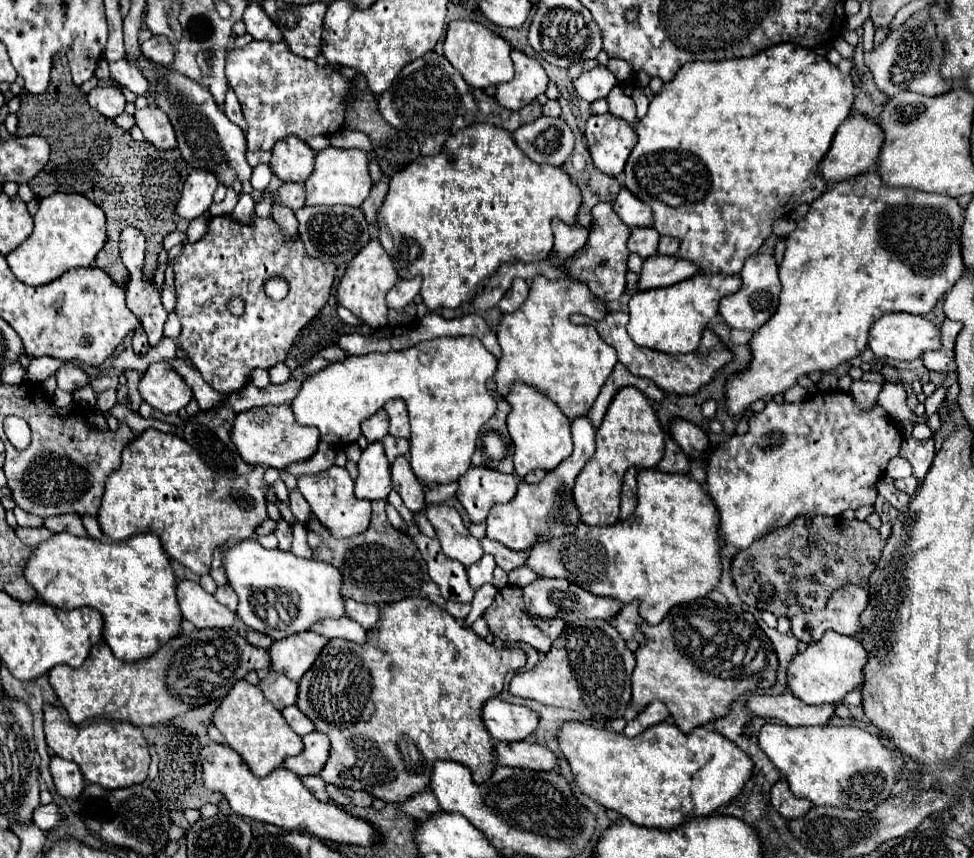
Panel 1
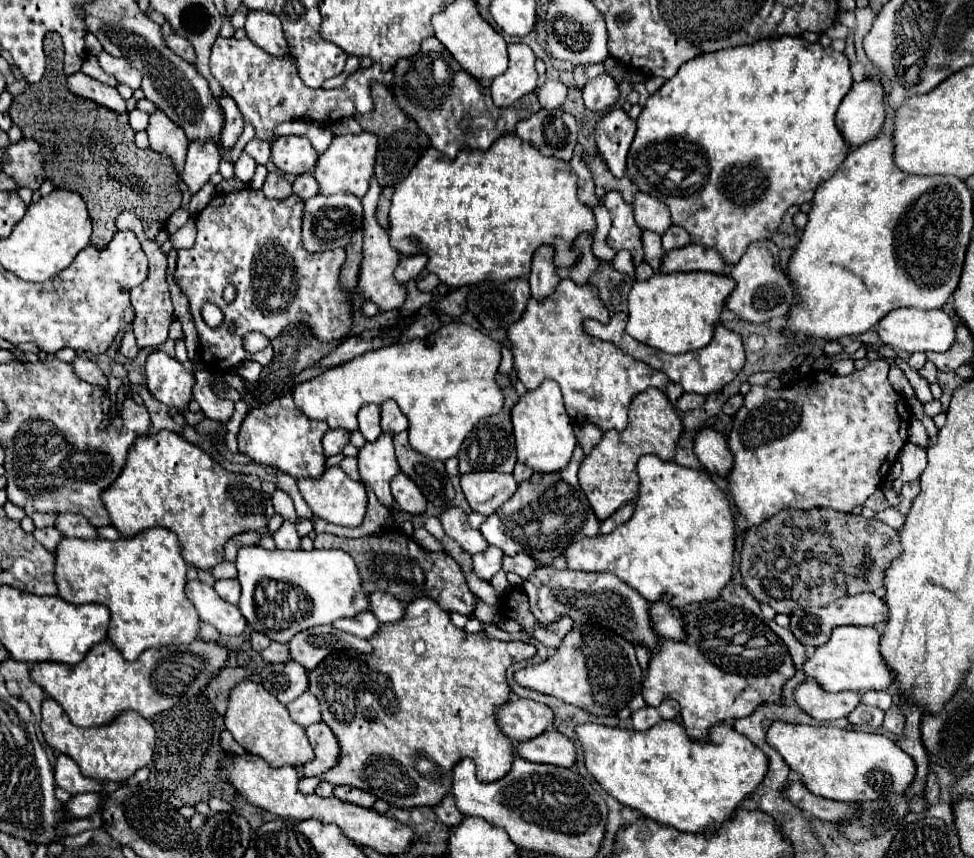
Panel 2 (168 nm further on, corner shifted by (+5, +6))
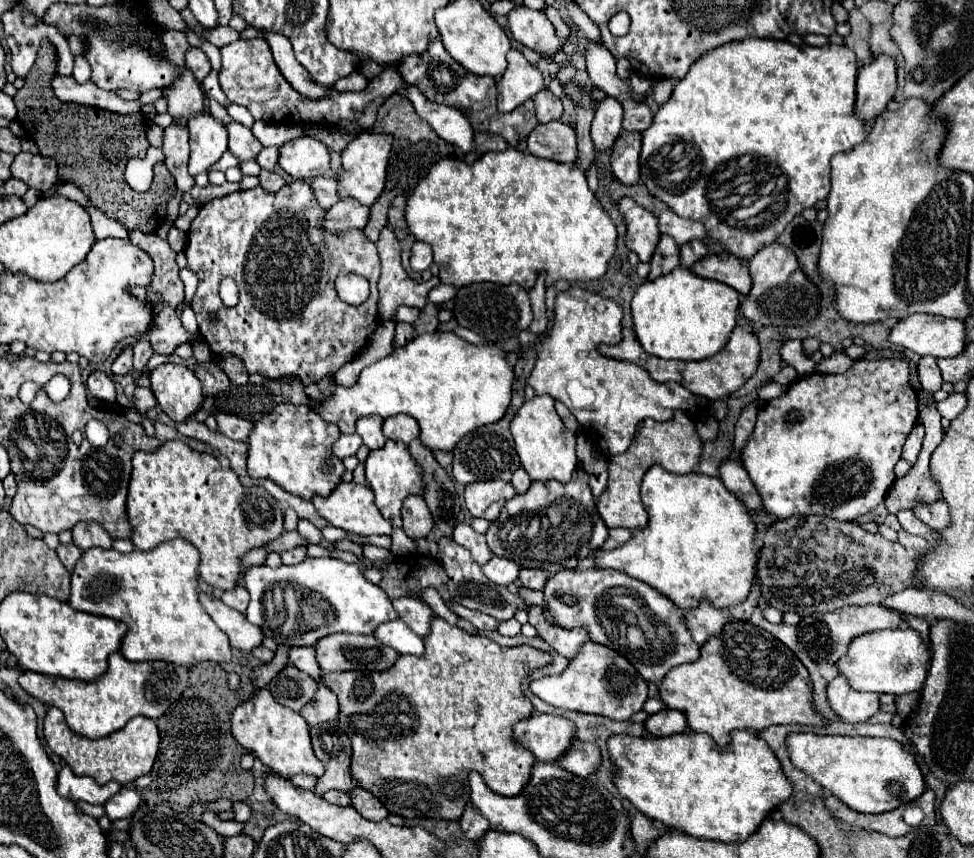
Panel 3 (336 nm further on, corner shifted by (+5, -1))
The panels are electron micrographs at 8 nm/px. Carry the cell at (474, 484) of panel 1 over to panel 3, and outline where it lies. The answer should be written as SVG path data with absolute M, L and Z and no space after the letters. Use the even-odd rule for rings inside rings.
M482 480L466 486L466 506L474 518L484 518L494 522L506 500L514 498L516 490L504 480Z

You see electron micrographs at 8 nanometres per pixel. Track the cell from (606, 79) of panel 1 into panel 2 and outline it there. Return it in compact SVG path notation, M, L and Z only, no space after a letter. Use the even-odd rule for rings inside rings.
M604 73L604 75L600 75L600 77L596 77L596 79L592 79L592 81L586 83L586 87L582 89L582 97L584 97L584 105L590 111L606 113L620 99L618 83L610 75Z

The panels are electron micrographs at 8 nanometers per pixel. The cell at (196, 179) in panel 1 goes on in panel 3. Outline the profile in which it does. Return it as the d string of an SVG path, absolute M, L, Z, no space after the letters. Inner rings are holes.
M202 112L188 122L190 130L190 164L188 172L196 178L202 172L208 172L214 162L228 150L228 134L222 122L212 118L208 112Z

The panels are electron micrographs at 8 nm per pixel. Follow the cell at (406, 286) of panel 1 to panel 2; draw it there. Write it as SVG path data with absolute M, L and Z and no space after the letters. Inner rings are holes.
M412 255L412 257L402 257L400 265L396 267L396 279L400 283L406 283L412 277L418 277L418 273L426 267L428 257L426 255Z

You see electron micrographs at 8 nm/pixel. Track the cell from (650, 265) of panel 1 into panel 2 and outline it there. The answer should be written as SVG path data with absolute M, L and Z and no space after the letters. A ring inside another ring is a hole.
M686 245L682 249L672 249L664 255L662 271L710 271L710 273L728 273L728 265L716 249L702 245Z

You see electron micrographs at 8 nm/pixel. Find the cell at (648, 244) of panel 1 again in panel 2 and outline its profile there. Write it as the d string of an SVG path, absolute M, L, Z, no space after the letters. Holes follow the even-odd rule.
M644 231L644 259L646 263L658 271L662 265L662 257L664 257L664 249L662 249L662 237L654 231Z

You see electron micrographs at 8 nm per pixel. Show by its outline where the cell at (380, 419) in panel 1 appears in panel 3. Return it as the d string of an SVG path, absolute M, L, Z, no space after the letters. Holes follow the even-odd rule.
M364 416L356 422L356 432L362 436L364 444L370 448L370 450L376 450L376 448L382 448L386 438L382 434L382 418L380 416Z

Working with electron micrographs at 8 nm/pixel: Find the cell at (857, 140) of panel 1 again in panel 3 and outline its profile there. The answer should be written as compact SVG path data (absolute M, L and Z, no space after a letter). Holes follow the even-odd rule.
M878 56L858 70L856 110L858 120L870 124L888 106L896 90L896 64L890 56Z

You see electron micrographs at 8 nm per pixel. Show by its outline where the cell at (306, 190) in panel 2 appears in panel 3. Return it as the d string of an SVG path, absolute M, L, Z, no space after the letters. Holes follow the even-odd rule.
M320 176L320 178L314 178L310 180L310 186L312 186L312 192L318 200L318 204L328 210L332 204L338 202L338 194L336 194L336 180L332 176Z

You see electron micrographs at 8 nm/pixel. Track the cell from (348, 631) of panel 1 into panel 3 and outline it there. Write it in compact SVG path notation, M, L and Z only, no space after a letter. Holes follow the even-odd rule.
M390 620L386 624L380 624L374 630L374 638L382 640L382 644L394 648L400 654L424 654L424 644L418 634L414 634L402 620Z

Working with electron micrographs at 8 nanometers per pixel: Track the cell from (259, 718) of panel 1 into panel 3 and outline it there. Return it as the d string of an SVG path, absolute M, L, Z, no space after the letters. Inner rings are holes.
M256 690L252 698L242 702L232 712L232 736L240 746L244 746L250 754L260 758L264 766L280 776L290 778L294 774L324 774L324 764L312 752L308 724L300 714L278 704L268 690Z

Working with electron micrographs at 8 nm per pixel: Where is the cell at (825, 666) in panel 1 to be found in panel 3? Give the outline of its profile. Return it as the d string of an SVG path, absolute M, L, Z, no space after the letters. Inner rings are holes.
M912 628L906 630L878 630L870 634L856 636L850 642L850 648L836 668L840 676L846 676L846 682L856 692L876 692L876 694L908 694L920 690L928 672L930 652L924 646L920 634Z

